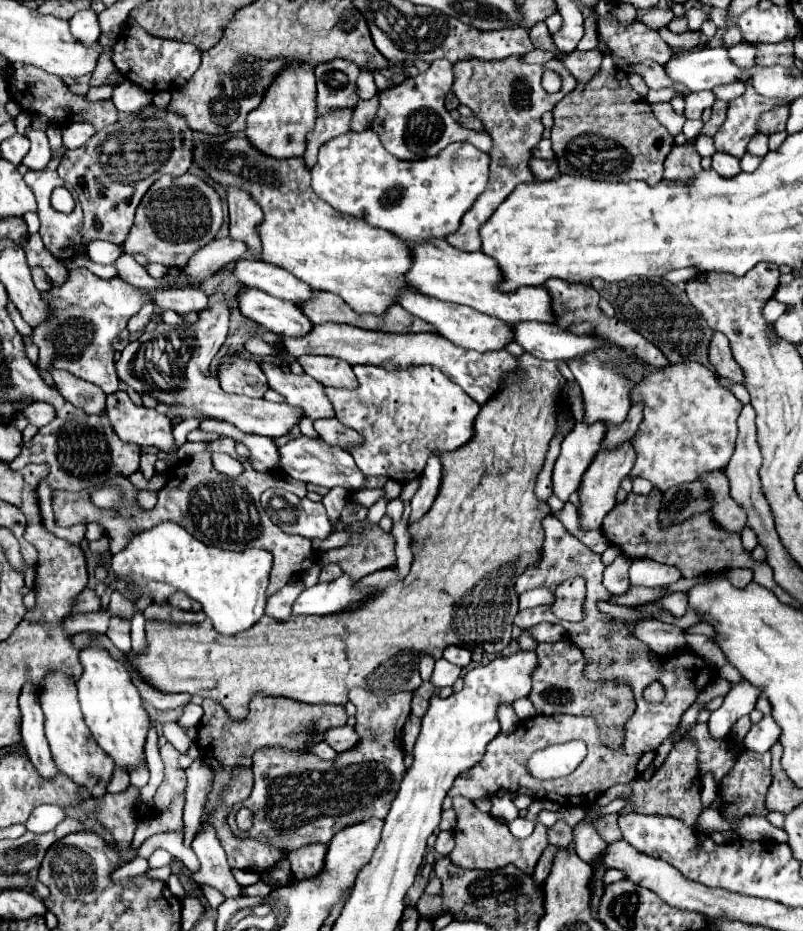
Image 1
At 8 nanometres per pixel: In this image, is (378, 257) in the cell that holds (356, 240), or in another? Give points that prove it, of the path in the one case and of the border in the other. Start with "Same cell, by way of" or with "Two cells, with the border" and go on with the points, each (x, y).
Same cell, by way of (365, 253)

